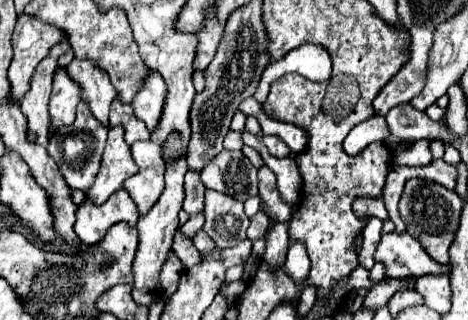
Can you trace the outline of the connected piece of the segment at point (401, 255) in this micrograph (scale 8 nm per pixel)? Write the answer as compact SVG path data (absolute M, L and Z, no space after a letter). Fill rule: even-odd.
M383 234L375 260L381 260L387 266L387 276L399 278L421 278L421 274L449 274L449 264L439 264L429 258L425 248L405 234Z

